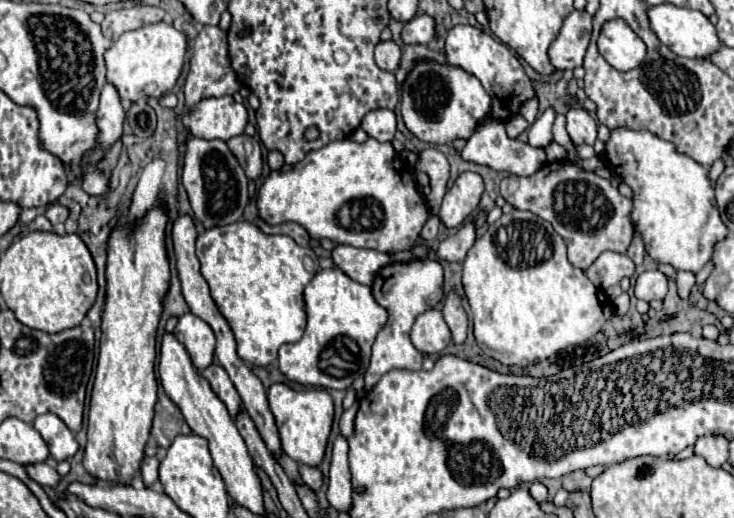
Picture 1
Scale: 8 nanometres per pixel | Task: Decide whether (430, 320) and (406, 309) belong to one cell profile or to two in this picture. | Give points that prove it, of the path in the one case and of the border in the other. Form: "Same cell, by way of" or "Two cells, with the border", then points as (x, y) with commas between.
Two cells, with the border (424, 356), (415, 349), (410, 338), (410, 332), (419, 315), (435, 308)

